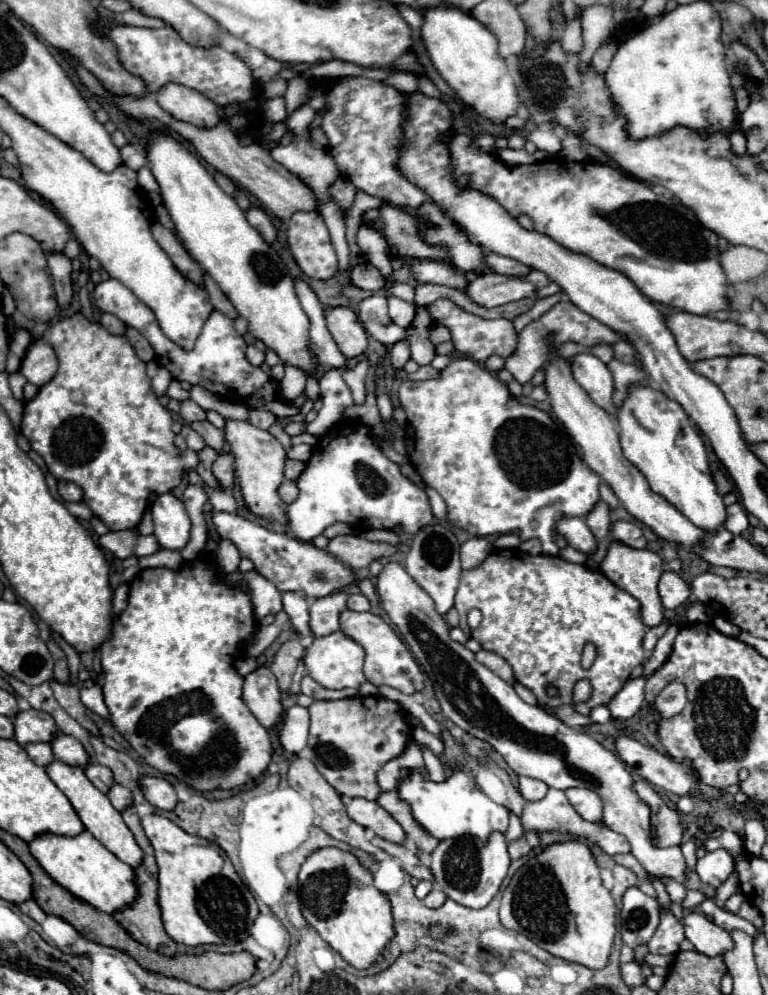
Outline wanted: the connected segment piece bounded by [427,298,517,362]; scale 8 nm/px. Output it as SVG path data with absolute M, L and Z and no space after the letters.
M439 298L435 302L431 302L427 306L427 312L431 314L431 320L449 328L451 332L451 342L455 344L455 350L461 356L467 356L475 362L485 362L489 356L501 356L507 358L511 356L511 352L515 352L517 348L517 332L513 328L511 320L505 318L497 318L497 320L485 320L481 316L469 314L463 308L459 308L457 304L453 304L447 298Z

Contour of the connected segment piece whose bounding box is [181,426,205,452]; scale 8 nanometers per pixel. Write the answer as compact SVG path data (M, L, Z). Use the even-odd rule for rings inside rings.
M183 426L183 428L181 428L181 436L185 438L187 446L189 446L191 450L195 450L195 452L197 452L197 450L201 450L201 448L205 446L203 438L201 438L201 436L191 428L191 426Z

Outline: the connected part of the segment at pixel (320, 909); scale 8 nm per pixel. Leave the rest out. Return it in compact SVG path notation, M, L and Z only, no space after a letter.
M321 848L311 854L299 872L299 900L305 920L357 970L373 966L395 936L387 894L373 886L373 874L351 852Z

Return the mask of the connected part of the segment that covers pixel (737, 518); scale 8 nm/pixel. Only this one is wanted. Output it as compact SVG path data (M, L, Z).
M739 502L727 506L727 520L725 520L723 528L733 534L741 534L747 530L747 526L749 526L749 522L747 522L747 512L743 510L743 506Z

